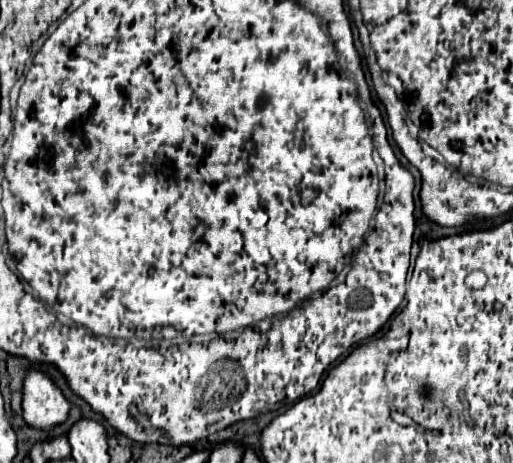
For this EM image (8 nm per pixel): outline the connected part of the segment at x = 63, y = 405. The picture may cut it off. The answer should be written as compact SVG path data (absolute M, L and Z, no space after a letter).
M30 368L24 378L24 420L34 428L50 430L66 420L70 402L48 372Z

